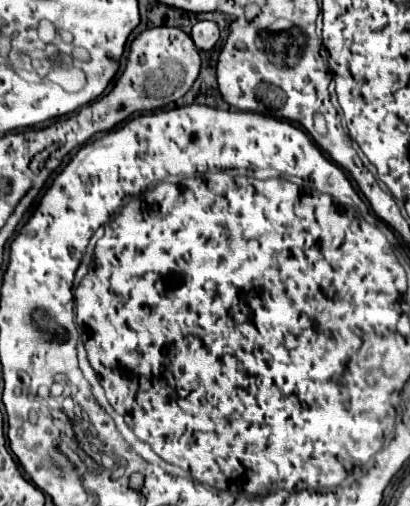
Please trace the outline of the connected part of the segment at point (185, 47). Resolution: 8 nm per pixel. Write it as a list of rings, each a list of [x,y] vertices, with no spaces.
[[[169,26],[143,30],[131,42],[125,70],[117,78],[113,90],[107,96],[101,96],[95,102],[81,108],[81,146],[93,134],[109,132],[133,114],[159,110],[179,100],[197,80],[199,68],[201,68],[201,56],[199,50],[193,46],[189,34]]]

